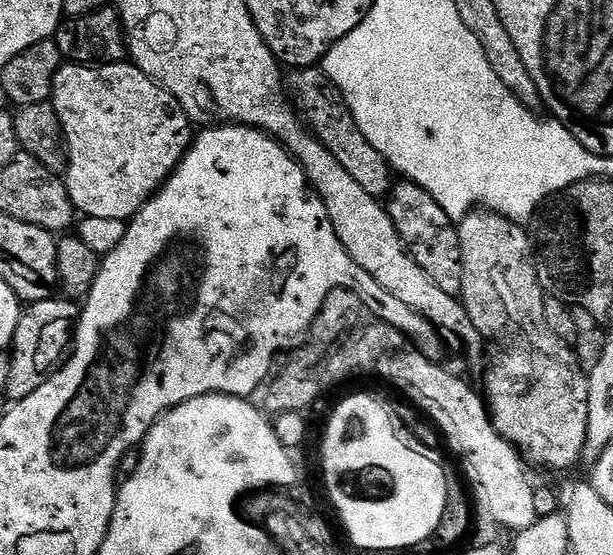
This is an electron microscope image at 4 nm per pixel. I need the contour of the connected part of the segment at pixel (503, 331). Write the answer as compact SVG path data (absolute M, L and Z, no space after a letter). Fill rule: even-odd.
M473 210L465 214L464 219L459 221L460 245L462 246L462 290L459 299L462 301L468 316L478 331L480 339L486 345L486 364L488 369L484 372L483 395L486 397L488 411L492 417L492 425L515 446L517 452L529 465L537 464L540 468L553 468L556 472L564 472L577 463L581 463L584 447L586 446L586 422L588 421L588 372L580 365L575 351L548 325L548 312L544 309L546 293L540 285L538 270L536 269L536 253L532 251L532 237L527 231L524 232L519 223L514 220L507 220L505 216L499 216L496 212L487 210Z

